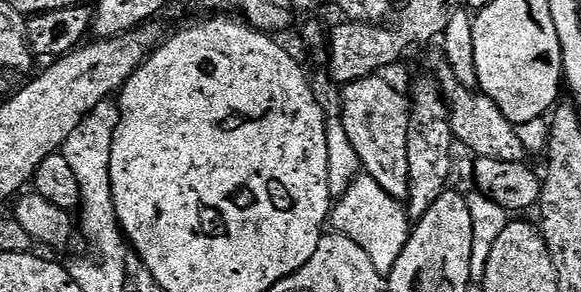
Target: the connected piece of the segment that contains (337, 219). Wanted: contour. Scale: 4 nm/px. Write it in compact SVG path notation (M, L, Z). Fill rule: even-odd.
M364 172L359 173L345 194L336 199L331 210L331 226L336 233L355 240L355 244L371 256L371 264L375 264L382 276L389 275L411 233L411 219L406 207L398 199L387 196L387 192Z

